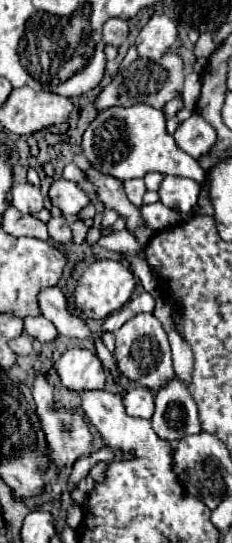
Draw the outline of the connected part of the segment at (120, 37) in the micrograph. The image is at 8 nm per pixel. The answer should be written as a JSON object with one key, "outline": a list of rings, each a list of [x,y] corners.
{"outline":[[[111,19],[103,25],[103,43],[119,47],[129,35],[129,25],[123,19]]]}

